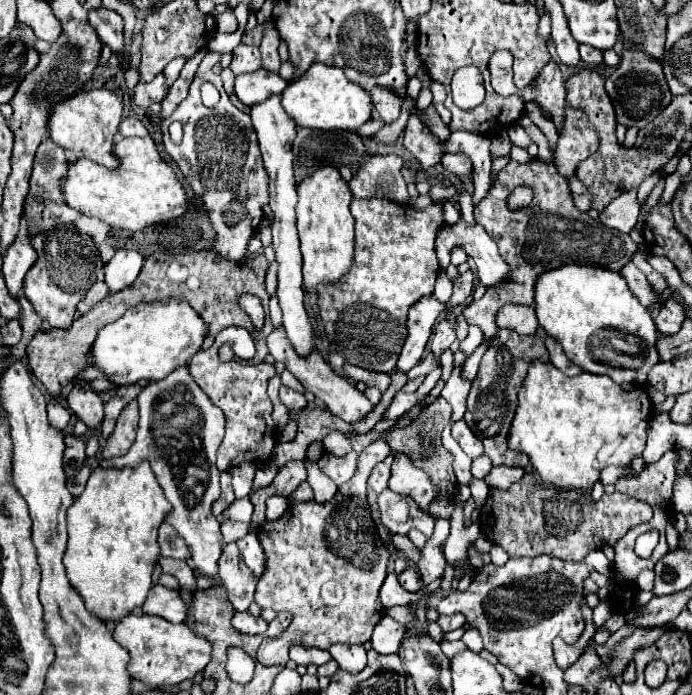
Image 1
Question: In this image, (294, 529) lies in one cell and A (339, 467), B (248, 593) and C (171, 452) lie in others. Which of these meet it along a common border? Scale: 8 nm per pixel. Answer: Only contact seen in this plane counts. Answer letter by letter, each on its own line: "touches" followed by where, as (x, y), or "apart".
A: touches (353, 474)
B: touches (255, 588)
C: apart

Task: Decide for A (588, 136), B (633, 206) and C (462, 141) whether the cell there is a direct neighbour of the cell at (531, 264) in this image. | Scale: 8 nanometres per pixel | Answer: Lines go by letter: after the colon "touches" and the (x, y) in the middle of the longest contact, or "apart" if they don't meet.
A: touches (559, 172)
B: touches (612, 228)
C: touches (485, 196)

